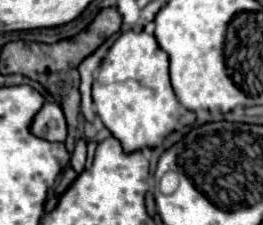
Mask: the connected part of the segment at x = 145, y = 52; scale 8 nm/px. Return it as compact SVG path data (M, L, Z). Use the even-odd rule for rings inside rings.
M126 30L110 46L104 56L98 76L92 84L92 98L96 102L96 114L104 126L122 142L126 152L142 150L144 146L162 144L182 114L182 106L170 86L168 56L158 48L154 34L144 30Z

